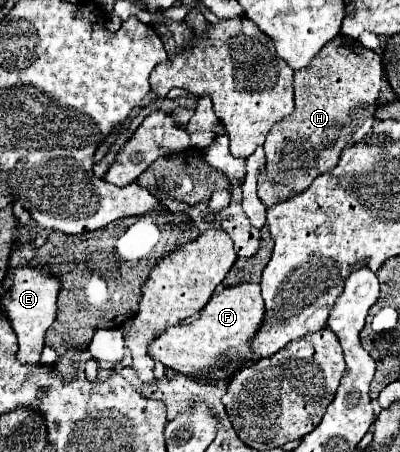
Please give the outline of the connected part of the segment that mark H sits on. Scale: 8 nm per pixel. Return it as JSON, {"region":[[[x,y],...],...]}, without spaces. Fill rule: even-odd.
{"region":[[[344,34],[332,38],[314,56],[310,66],[294,72],[296,108],[270,130],[264,142],[268,178],[276,184],[292,186],[298,194],[316,176],[330,172],[338,164],[346,144],[362,142],[370,136],[380,86],[380,56]]]}

